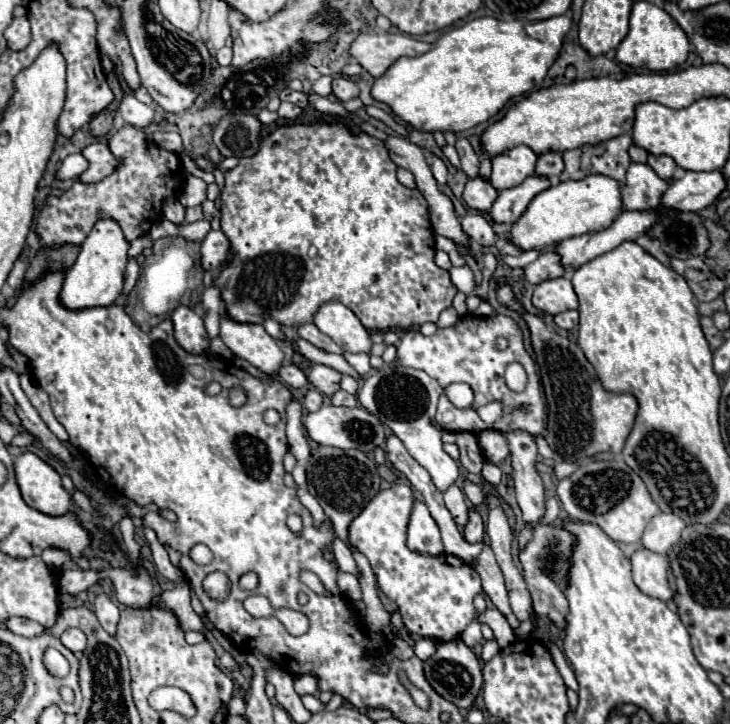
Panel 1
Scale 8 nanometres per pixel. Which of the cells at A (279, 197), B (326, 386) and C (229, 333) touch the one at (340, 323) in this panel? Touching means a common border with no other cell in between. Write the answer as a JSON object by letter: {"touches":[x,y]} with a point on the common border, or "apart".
{"A":{"touches":[347,308]},"B":"apart","C":"apart"}

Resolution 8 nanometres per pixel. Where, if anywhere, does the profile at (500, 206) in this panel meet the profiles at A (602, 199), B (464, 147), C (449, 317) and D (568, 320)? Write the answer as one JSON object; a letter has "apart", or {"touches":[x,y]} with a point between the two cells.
{"A":{"touches":[529,203]},"B":"apart","C":"apart","D":"apart"}

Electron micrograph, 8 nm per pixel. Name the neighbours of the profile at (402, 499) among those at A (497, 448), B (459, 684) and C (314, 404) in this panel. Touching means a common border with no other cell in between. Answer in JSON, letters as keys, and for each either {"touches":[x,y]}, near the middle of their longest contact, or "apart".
{"A":"apart","B":{"touches":[449,640]},"C":"apart"}

